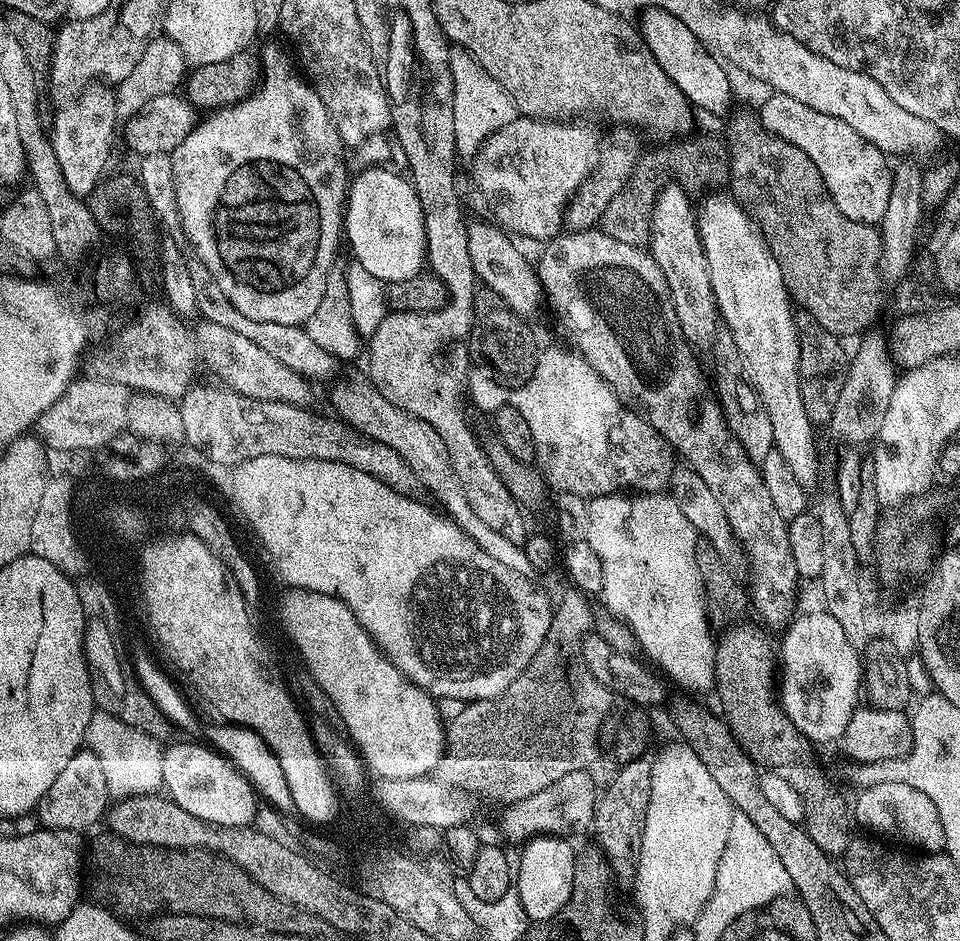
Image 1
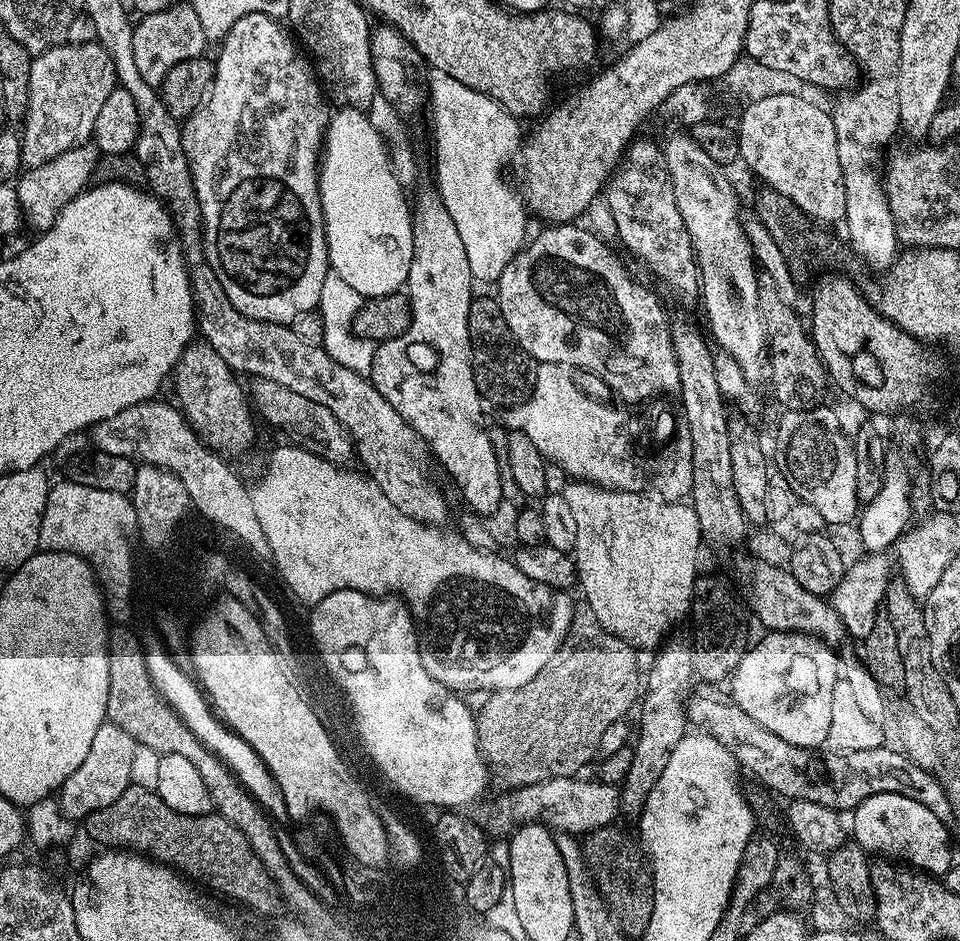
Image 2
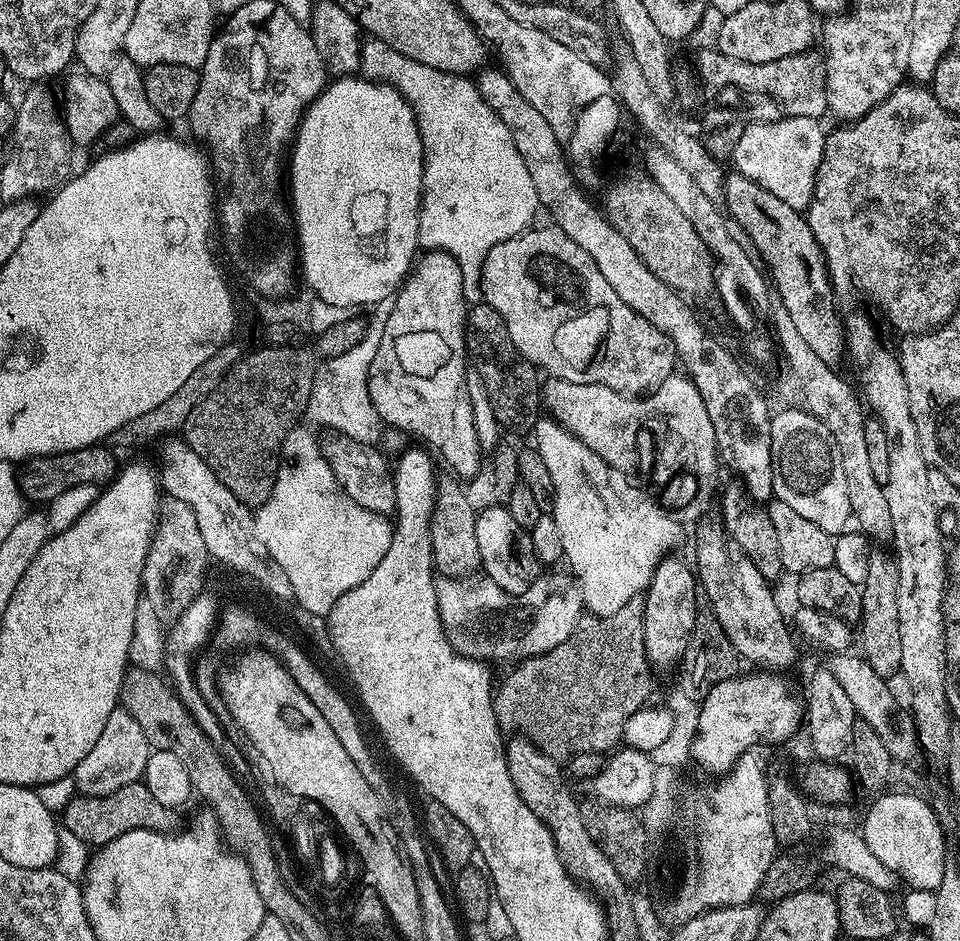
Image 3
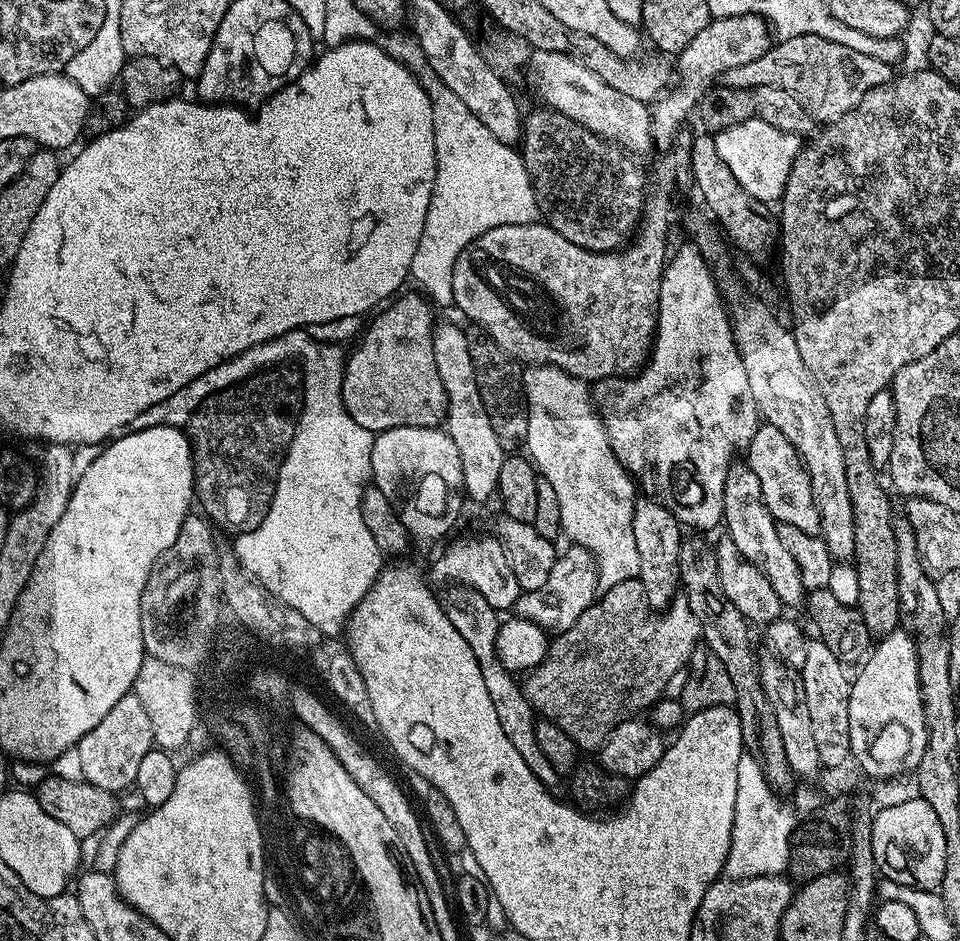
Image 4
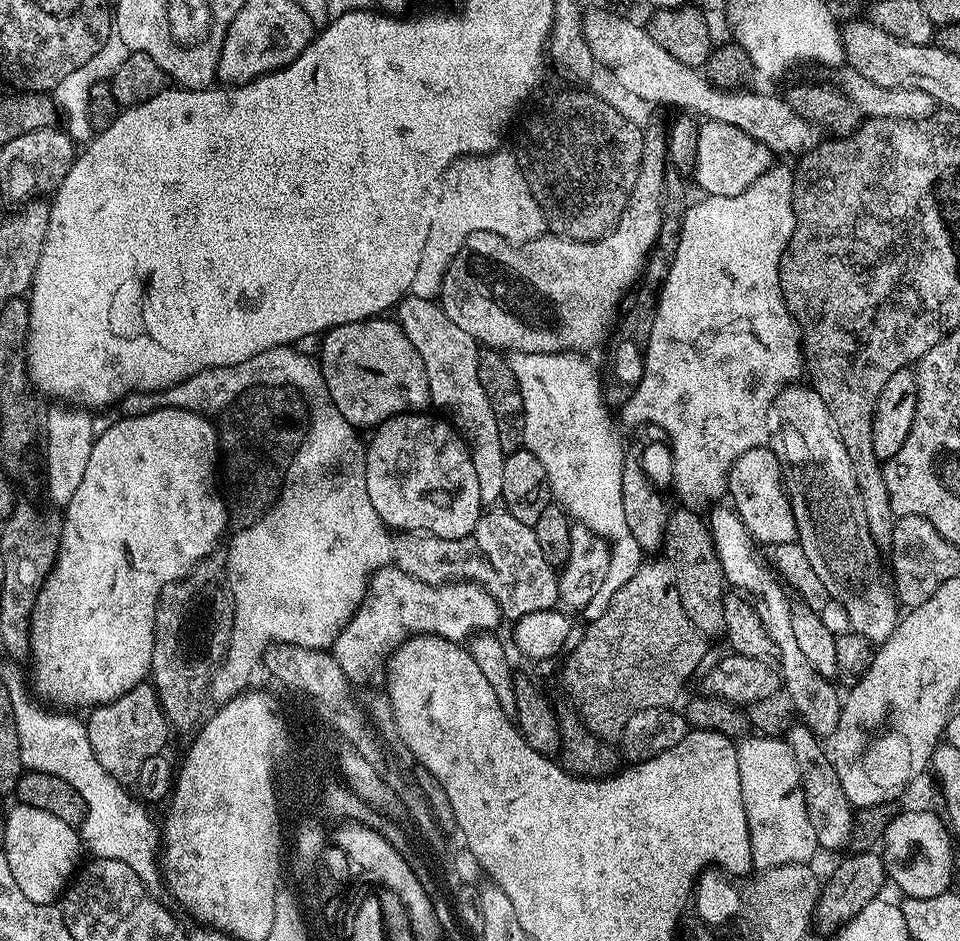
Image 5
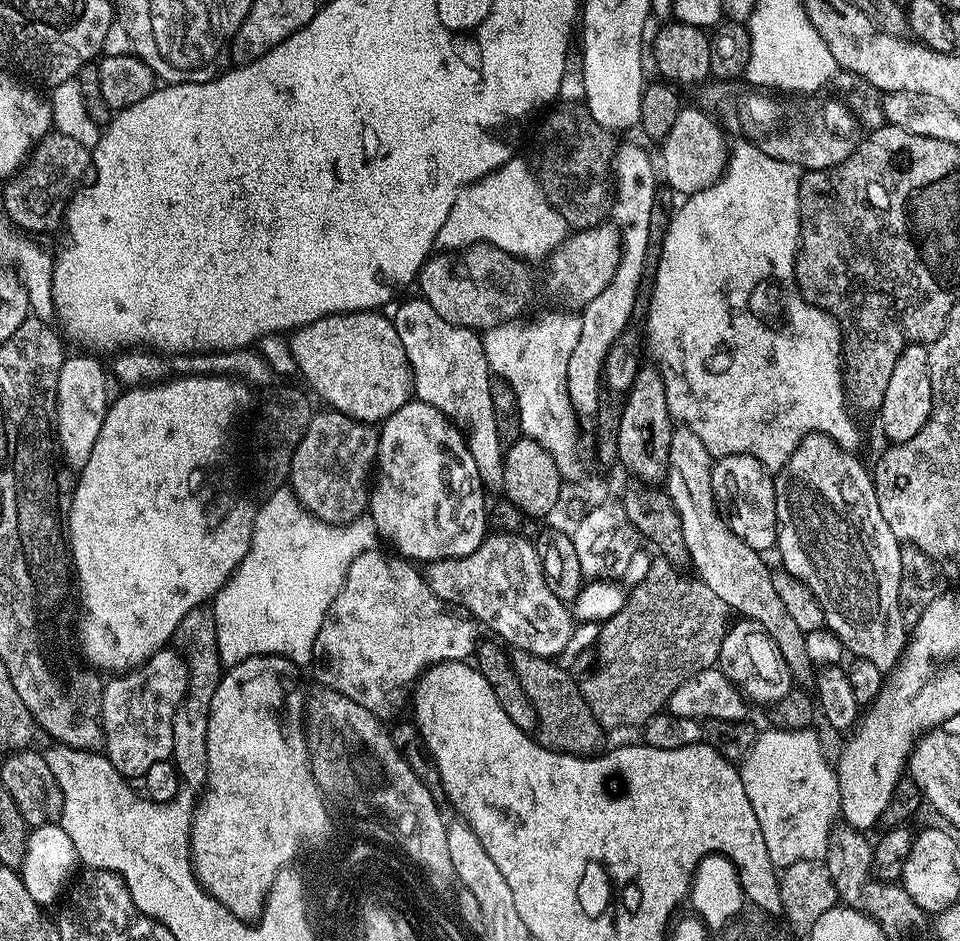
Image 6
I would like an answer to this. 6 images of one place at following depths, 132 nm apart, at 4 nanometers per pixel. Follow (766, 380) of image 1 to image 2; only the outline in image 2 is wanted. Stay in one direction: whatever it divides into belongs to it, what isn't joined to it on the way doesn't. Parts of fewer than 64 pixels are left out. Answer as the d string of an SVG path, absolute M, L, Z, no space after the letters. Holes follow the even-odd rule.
M695 135L672 136L662 144L674 184L675 201L700 266L700 296L708 315L707 331L742 366L742 374L753 386L765 379L769 365L768 331L760 314L760 281L757 260L740 222L741 197L731 188L729 173L710 158Z

